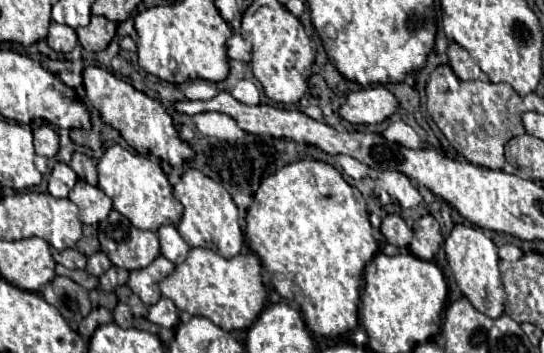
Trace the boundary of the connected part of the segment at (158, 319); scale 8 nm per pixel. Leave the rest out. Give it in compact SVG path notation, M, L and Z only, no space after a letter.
M161 297L155 305L149 307L147 319L155 325L161 325L161 327L175 327L179 323L179 311L171 299Z

